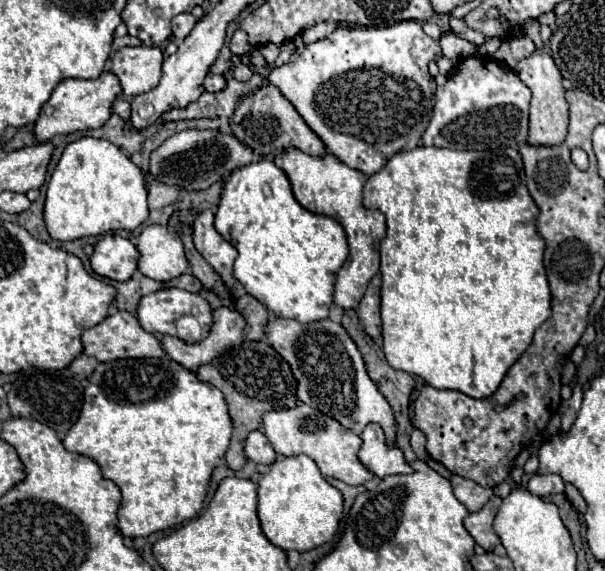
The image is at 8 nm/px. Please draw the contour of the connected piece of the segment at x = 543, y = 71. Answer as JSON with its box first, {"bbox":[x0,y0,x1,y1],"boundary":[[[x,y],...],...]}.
{"bbox":[517,52,569,146],"boundary":[[[535,52],[529,58],[517,64],[517,76],[527,84],[533,92],[531,98],[531,114],[529,114],[529,136],[527,144],[531,146],[559,146],[567,136],[569,126],[569,104],[565,98],[563,78],[555,62],[547,52]]]}

